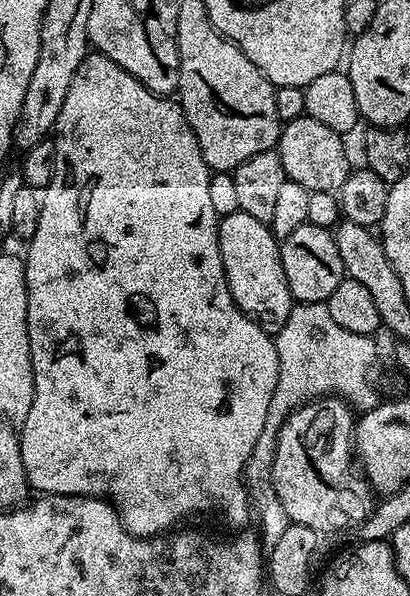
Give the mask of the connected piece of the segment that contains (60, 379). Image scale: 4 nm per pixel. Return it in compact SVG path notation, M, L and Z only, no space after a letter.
M89 54L78 66L74 74L74 82L70 82L70 90L66 90L66 102L62 102L62 110L56 119L54 129L56 141L56 165L54 178L50 178L48 187L43 189L40 201L40 217L38 230L34 230L32 239L27 241L28 256L23 257L26 270L26 290L28 291L28 337L30 338L30 358L34 374L34 402L30 406L30 414L26 414L23 424L19 425L20 449L22 450L22 466L26 470L29 485L37 493L54 496L98 496L108 501L120 515L120 521L131 536L158 536L175 529L187 516L195 512L217 512L232 530L240 530L250 520L250 501L244 479L244 467L252 456L254 446L258 442L258 434L262 434L262 426L266 426L266 414L270 414L270 398L274 398L274 386L278 386L278 350L275 339L264 329L257 326L246 313L234 302L230 294L230 286L226 282L226 274L222 266L222 254L218 246L218 217L214 206L210 206L210 178L212 172L202 158L202 150L198 146L198 138L194 138L194 130L184 117L184 109L175 99L159 96L149 90L140 80L134 79L122 66L118 66L110 58L99 54Z

